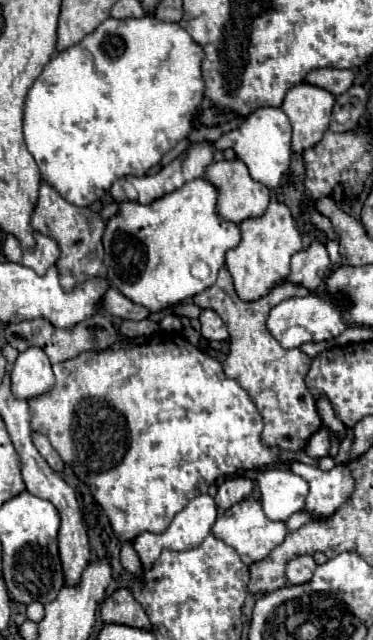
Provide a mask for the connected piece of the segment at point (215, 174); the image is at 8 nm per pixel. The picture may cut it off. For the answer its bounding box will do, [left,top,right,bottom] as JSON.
[206,158,270,224]

